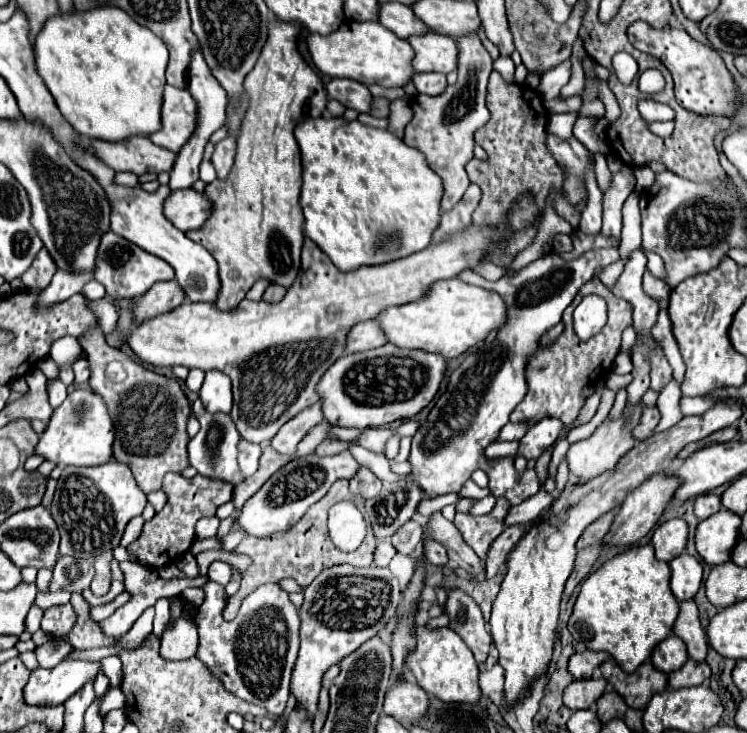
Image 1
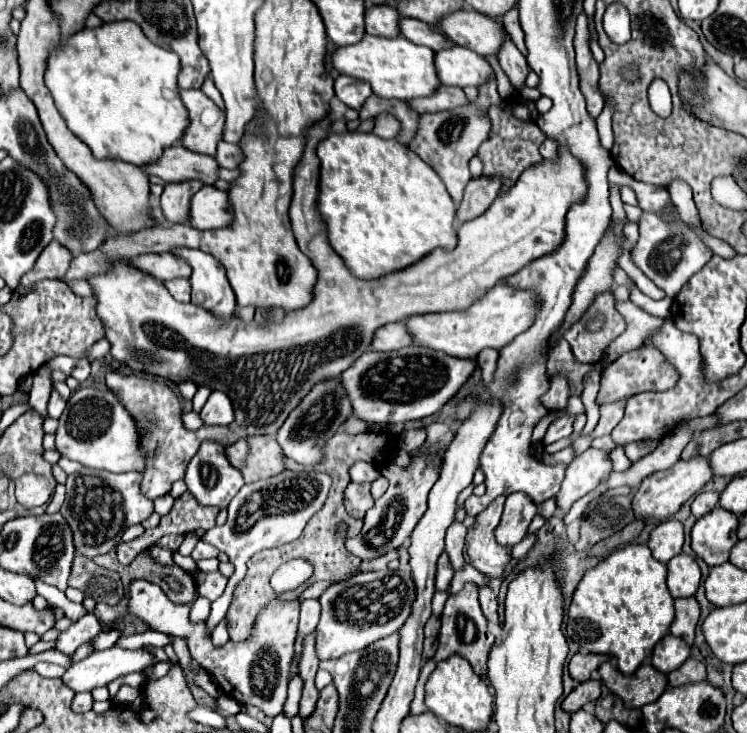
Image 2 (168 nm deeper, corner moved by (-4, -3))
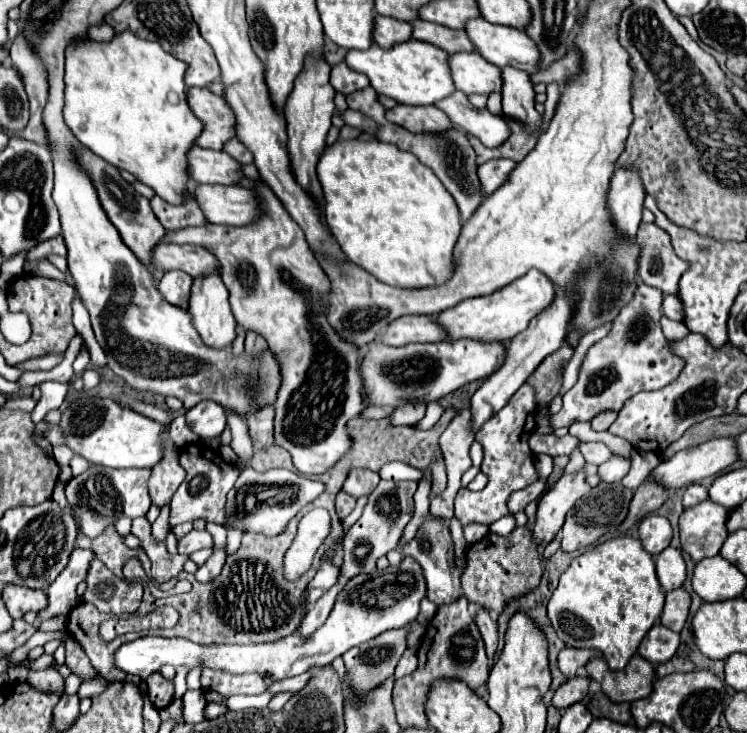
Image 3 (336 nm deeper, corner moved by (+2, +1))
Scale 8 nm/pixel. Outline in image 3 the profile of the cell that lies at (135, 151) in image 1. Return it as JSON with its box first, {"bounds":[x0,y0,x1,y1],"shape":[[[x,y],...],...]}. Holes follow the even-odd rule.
{"bounds":[188,146,244,184],"shape":[[[194,146],[188,154],[188,174],[198,184],[236,184],[244,174],[240,166],[238,176],[238,160],[228,156],[228,152],[220,150],[206,150]]]}

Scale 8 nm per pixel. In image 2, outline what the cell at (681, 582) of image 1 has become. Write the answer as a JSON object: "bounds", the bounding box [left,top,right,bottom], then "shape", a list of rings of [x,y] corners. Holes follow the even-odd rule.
{"bounds":[668,554,700,598],"shape":[[[678,554],[668,562],[668,590],[672,598],[694,596],[700,586],[700,566],[692,556]]]}

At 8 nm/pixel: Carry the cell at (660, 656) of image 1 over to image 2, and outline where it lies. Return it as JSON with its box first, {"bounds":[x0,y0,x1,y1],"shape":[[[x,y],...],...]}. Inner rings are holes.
{"bounds":[652,634,690,674],"shape":[[[666,634],[654,648],[652,664],[664,674],[670,674],[674,668],[680,668],[684,660],[690,656],[690,648],[684,640],[678,640],[676,636]]]}

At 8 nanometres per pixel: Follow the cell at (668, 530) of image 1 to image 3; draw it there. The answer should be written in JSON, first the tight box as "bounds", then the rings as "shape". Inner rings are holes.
{"bounds":[638,514,672,556],"shape":[[[658,514],[646,516],[638,526],[638,534],[644,550],[650,552],[652,556],[658,556],[664,548],[670,546],[670,540],[672,540],[672,528],[668,518]]]}

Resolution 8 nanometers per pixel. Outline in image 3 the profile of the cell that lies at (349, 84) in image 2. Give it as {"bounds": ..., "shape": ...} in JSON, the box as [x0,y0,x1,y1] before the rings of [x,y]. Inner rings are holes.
{"bounds":[330,62,370,94],"shape":[[[340,62],[340,64],[332,66],[330,82],[332,82],[334,90],[342,92],[342,94],[350,94],[350,92],[356,92],[356,90],[362,90],[362,88],[370,86],[370,80],[364,74],[348,68],[346,62]]]}

